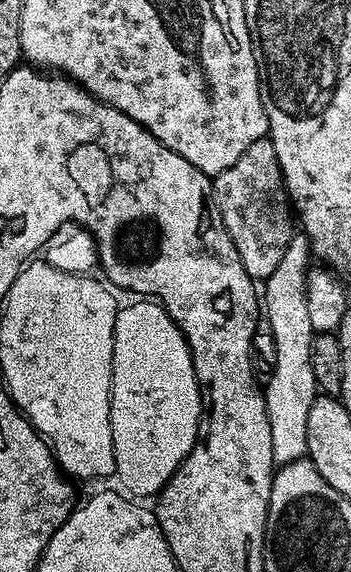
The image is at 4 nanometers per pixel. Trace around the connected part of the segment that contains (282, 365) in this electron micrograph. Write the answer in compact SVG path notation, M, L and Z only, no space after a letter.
M292 236L281 263L261 285L261 305L265 310L266 328L277 343L277 363L273 375L265 383L269 435L273 435L273 459L276 466L298 461L307 452L309 407L313 407L317 386L313 379L313 363L309 363L311 339L315 328L309 323L309 303L305 303L305 275L312 264L313 254L307 238Z

